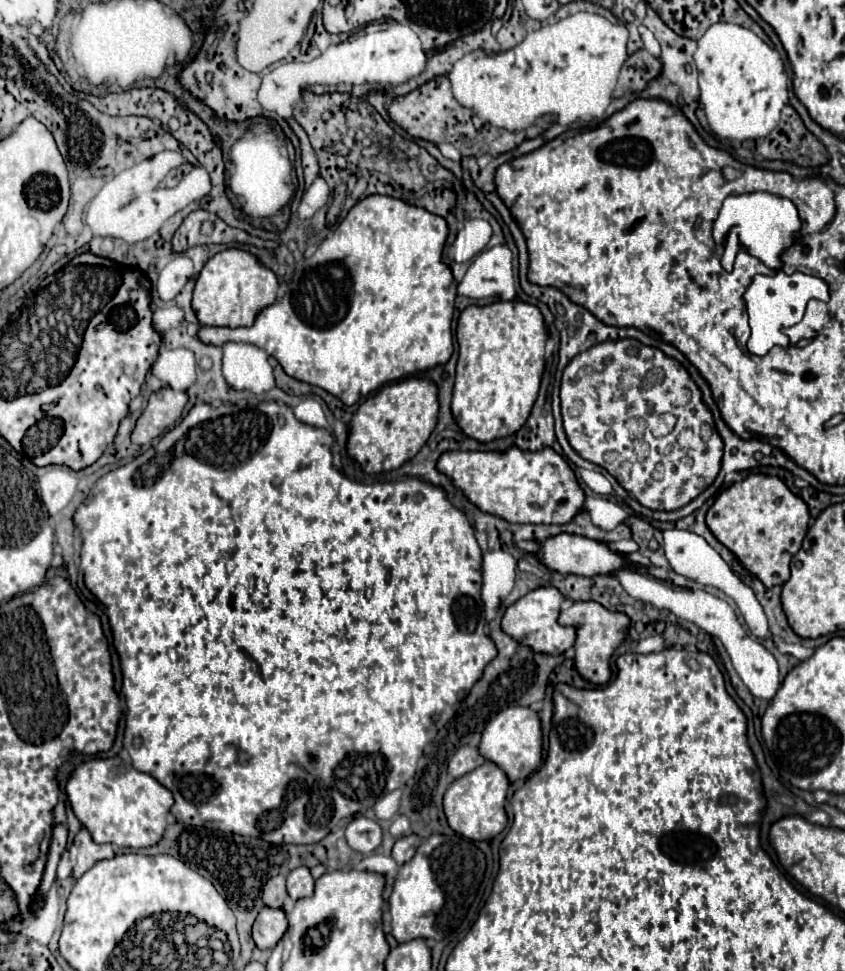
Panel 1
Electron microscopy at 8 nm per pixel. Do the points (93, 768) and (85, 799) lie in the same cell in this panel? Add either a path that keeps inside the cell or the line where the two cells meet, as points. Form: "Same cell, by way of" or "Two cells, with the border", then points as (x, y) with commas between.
Same cell, by way of (93, 783)

